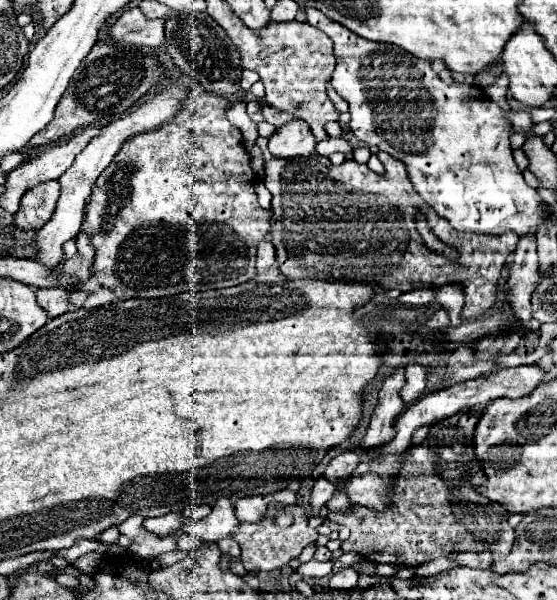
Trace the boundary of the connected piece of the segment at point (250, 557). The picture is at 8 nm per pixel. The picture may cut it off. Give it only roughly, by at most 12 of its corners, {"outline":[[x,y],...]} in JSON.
{"outline":[[300,505],[290,527],[242,523],[232,535],[246,571],[282,569],[318,539]]}

